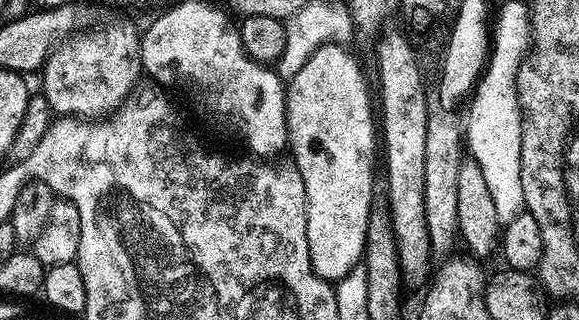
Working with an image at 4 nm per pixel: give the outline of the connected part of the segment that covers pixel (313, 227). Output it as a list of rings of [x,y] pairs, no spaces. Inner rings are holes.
[[[331,44],[316,48],[312,56],[308,56],[308,64],[296,72],[296,76],[289,79],[286,86],[286,133],[288,135],[289,153],[294,153],[292,165],[300,172],[304,180],[304,192],[306,193],[306,219],[308,220],[308,250],[312,260],[312,268],[318,273],[320,278],[335,280],[342,278],[345,274],[350,274],[354,270],[354,265],[363,261],[366,253],[366,233],[370,223],[370,209],[374,207],[376,191],[374,191],[374,161],[380,158],[380,130],[376,125],[376,106],[370,103],[372,98],[372,86],[366,83],[366,74],[362,71],[362,66],[346,51],[347,47],[342,44]]]

